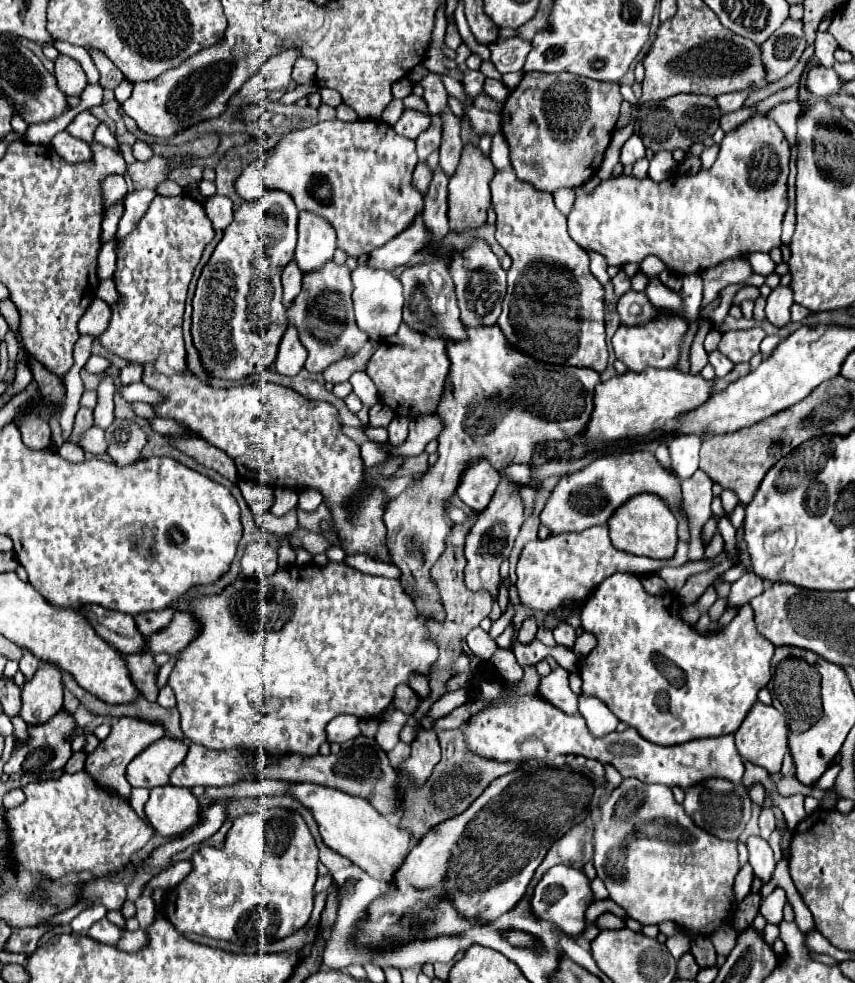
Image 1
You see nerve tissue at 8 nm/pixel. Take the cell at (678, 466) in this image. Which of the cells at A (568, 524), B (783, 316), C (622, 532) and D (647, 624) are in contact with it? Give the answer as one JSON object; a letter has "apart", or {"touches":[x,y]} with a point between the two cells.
{"A":{"touches":[675,473]},"B":"apart","C":"apart","D":"apart"}

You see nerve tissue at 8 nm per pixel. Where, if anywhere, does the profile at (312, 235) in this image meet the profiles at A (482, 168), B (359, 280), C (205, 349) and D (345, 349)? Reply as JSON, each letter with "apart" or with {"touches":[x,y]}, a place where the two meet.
{"A":"apart","B":"apart","C":{"touches":[297,235]},"D":{"touches":[318,270]}}

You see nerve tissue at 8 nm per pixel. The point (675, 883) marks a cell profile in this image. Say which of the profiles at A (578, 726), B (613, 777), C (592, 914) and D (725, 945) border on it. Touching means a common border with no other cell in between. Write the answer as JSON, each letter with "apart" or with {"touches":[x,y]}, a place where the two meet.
{"A":{"touches":[647,782]},"B":{"touches":[617,786]},"C":{"touches":[620,906]},"D":{"touches":[719,928]}}

